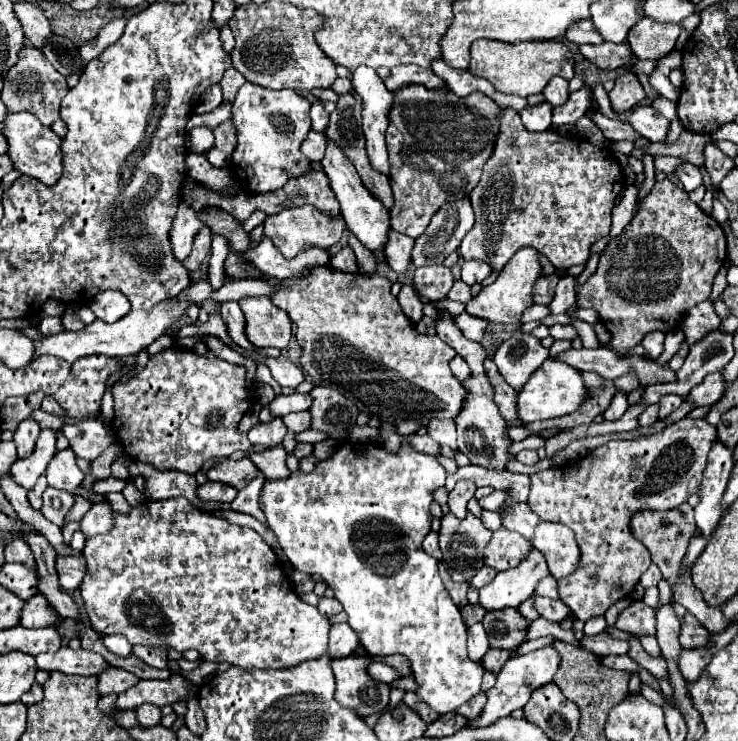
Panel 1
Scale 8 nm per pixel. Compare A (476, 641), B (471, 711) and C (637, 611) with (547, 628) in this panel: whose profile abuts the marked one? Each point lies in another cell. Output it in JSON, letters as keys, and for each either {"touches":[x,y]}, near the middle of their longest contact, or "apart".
{"A":"apart","B":"apart","C":"apart"}

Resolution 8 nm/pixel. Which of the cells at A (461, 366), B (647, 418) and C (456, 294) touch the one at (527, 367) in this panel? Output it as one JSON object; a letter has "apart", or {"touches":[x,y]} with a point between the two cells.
{"A":"apart","B":"apart","C":"apart"}

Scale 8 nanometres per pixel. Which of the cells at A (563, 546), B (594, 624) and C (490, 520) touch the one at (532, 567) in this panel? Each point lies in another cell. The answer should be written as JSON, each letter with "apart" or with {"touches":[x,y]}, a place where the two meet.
{"A":{"touches":[544,555]},"B":"apart","C":"apart"}

